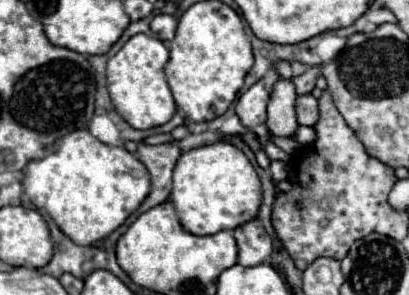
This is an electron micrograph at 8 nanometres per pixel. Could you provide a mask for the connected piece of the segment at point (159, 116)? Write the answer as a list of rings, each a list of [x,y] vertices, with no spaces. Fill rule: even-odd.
[[[148,34],[132,36],[122,46],[122,50],[108,60],[106,76],[108,76],[108,92],[110,92],[112,104],[116,112],[132,128],[140,128],[140,130],[156,128],[166,124],[174,116],[176,104],[164,76],[166,62],[168,62],[166,46],[162,44],[162,40],[152,38]]]

